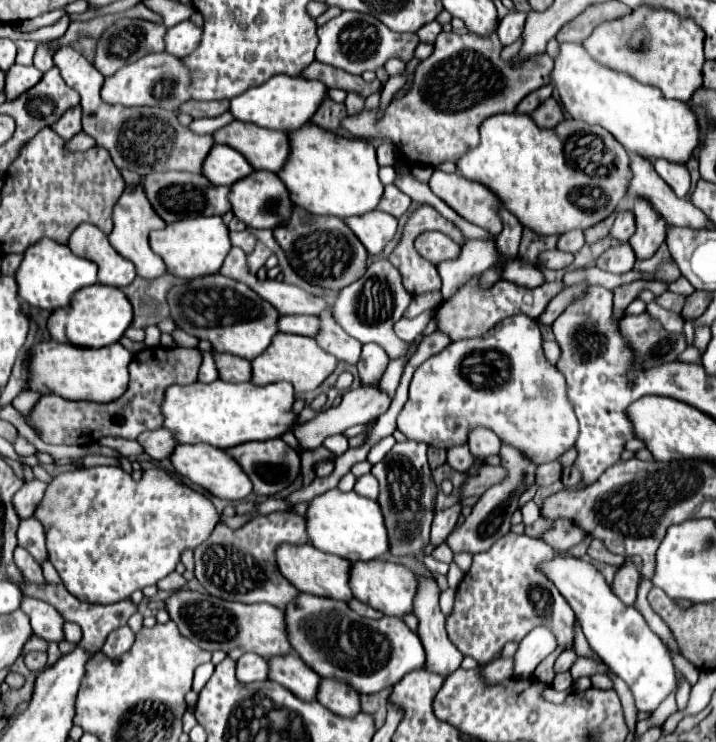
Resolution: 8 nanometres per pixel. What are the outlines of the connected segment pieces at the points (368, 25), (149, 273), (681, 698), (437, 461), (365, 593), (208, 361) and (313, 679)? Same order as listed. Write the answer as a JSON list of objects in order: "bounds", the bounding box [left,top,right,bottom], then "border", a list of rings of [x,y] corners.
[{"bounds":[316,11,418,75],"border":[[[344,11],[338,17],[318,27],[320,45],[316,49],[316,61],[344,69],[352,75],[362,75],[364,71],[374,71],[384,65],[386,59],[400,55],[404,61],[412,59],[412,53],[418,45],[416,33],[394,33],[382,21],[372,15],[364,15],[358,11]]]},{"bounds":[108,189,166,281],"border":[[[136,189],[134,193],[122,193],[122,197],[118,199],[116,207],[114,207],[114,229],[108,235],[110,237],[110,245],[128,261],[132,261],[136,265],[136,273],[142,279],[154,281],[162,275],[166,275],[166,267],[164,261],[150,249],[148,245],[148,233],[152,229],[164,229],[166,223],[162,219],[158,219],[158,215],[154,215],[154,209],[150,207],[150,201],[146,199],[142,189]]]},{"bounds":[676,677,690,709],"border":[[[682,677],[682,681],[680,681],[680,687],[678,687],[678,693],[676,693],[676,701],[678,701],[678,709],[684,709],[684,705],[686,705],[686,701],[688,701],[688,695],[690,695],[690,683]]]},{"bounds":[428,445,446,467],"border":[[[430,445],[428,449],[428,461],[430,461],[430,467],[438,467],[442,463],[446,463],[446,451],[444,449],[436,449]]]},{"bounds":[352,559,418,619],"border":[[[374,559],[370,563],[354,563],[352,591],[354,591],[356,599],[374,607],[376,611],[380,611],[388,617],[404,619],[406,615],[414,613],[414,597],[418,593],[418,577],[408,567],[398,565],[398,563],[388,563],[382,559]]]},{"bounds":[198,351,218,383],"border":[[[202,351],[202,365],[200,365],[200,375],[198,381],[200,383],[212,383],[218,379],[218,367],[214,361],[212,351]]]},{"bounds":[268,653,322,703],"border":[[[296,653],[272,659],[268,663],[270,663],[272,681],[284,685],[302,701],[308,701],[308,703],[316,701],[322,677],[310,667],[306,667],[306,663],[302,663],[302,659]]]}]

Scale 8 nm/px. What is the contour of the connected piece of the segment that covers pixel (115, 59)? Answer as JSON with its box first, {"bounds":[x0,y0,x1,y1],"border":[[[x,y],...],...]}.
{"bounds":[94,19,166,77],"border":[[[120,19],[112,27],[108,27],[102,39],[98,41],[94,67],[104,77],[110,77],[124,65],[134,63],[138,57],[144,57],[148,53],[160,53],[164,51],[164,43],[162,43],[164,33],[166,33],[166,27],[160,23],[150,23],[150,21],[140,21],[140,19]]]}

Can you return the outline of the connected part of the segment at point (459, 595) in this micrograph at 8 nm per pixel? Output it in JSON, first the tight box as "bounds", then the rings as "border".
{"bounds":[446,533,574,663],"border":[[[508,533],[502,539],[498,539],[488,551],[476,553],[474,563],[468,571],[470,579],[462,579],[456,591],[454,611],[446,619],[446,629],[450,635],[450,641],[464,653],[472,655],[478,663],[490,661],[508,641],[520,641],[524,635],[528,635],[530,629],[538,625],[548,625],[556,635],[560,645],[568,645],[574,641],[574,611],[566,603],[566,599],[560,595],[556,585],[540,571],[540,563],[554,559],[554,549],[546,545],[542,539],[532,539],[528,535],[516,535]]]}

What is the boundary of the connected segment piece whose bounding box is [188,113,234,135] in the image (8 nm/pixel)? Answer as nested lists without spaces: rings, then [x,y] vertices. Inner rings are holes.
[[[224,113],[224,115],[218,115],[214,119],[194,119],[188,127],[190,127],[190,131],[194,131],[198,135],[204,135],[204,133],[210,133],[212,135],[218,129],[222,129],[224,125],[232,123],[232,121],[234,121],[234,117],[230,113]]]

